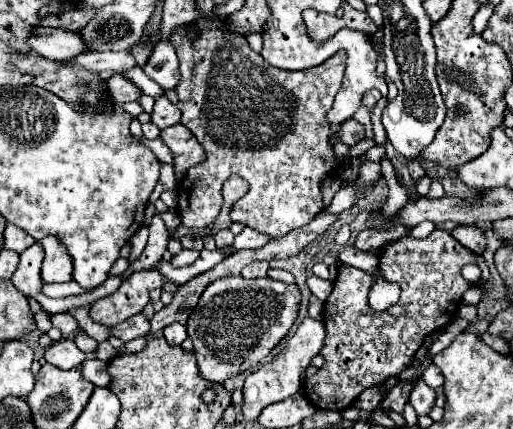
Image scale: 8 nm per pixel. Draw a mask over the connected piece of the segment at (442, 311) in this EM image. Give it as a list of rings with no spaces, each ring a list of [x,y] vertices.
[[[435,229],[425,239],[403,237],[403,239],[389,243],[379,253],[379,275],[383,275],[383,279],[387,279],[387,281],[395,281],[401,285],[401,299],[399,299],[399,303],[385,309],[383,313],[373,311],[367,303],[367,293],[377,277],[369,275],[367,271],[359,271],[351,265],[341,263],[339,277],[333,281],[333,293],[325,301],[325,313],[323,313],[327,337],[325,337],[325,345],[321,349],[321,357],[325,359],[325,365],[321,369],[317,369],[315,375],[305,377],[305,385],[303,385],[303,391],[311,399],[311,403],[317,409],[343,411],[357,401],[361,391],[381,385],[389,377],[405,371],[407,363],[411,363],[413,355],[421,347],[425,335],[437,333],[437,329],[447,327],[455,319],[457,309],[461,305],[461,297],[471,287],[471,283],[467,279],[463,279],[463,275],[461,275],[461,269],[467,263],[475,263],[481,269],[479,283],[485,283],[489,279],[489,267],[487,267],[485,259],[481,255],[475,255],[473,251],[467,251],[467,247],[461,247],[461,243],[455,241],[451,237],[451,233],[445,229]]]

